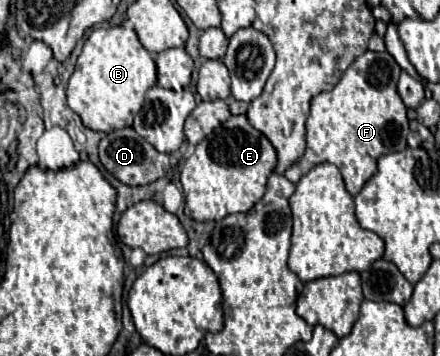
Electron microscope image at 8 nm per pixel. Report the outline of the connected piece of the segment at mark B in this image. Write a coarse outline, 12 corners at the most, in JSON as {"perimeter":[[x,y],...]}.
{"perimeter":[[95,29],[67,105],[93,131],[131,127],[157,81],[133,29]]}

